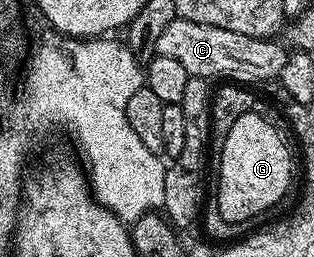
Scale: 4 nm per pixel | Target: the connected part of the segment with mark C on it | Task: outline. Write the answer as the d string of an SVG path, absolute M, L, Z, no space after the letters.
M175 19L163 34L159 34L159 42L155 49L156 55L163 58L175 58L175 62L183 65L183 70L191 76L204 76L214 78L218 76L218 81L232 82L242 86L254 86L253 84L265 84L268 80L276 81L283 70L283 62L287 55L286 49L277 45L278 41L273 38L260 40L251 38L247 34L235 34L235 30L223 30L219 26L207 26L199 22L190 20Z

